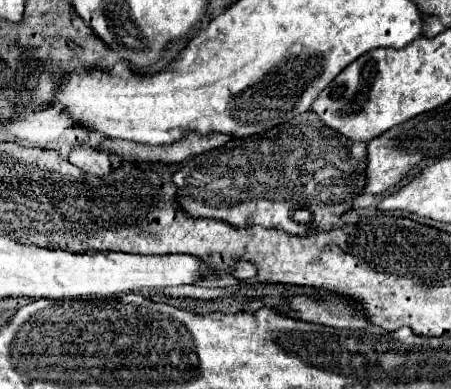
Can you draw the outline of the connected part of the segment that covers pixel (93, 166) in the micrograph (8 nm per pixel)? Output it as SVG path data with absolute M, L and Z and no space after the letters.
M88 145L74 147L70 151L68 159L70 159L72 165L76 165L82 171L92 173L92 175L102 175L102 173L110 173L112 171L112 165L108 161L108 153L102 153L96 147L88 147Z

